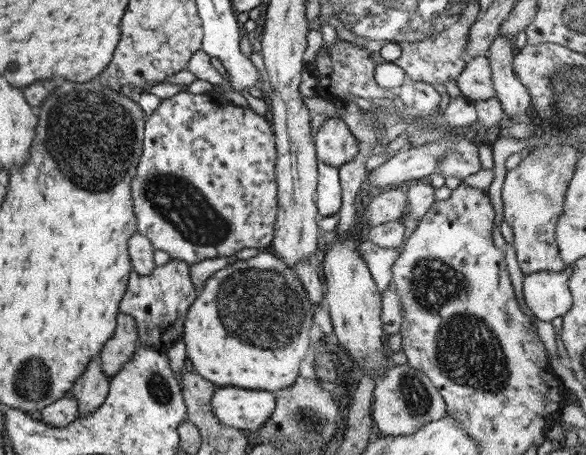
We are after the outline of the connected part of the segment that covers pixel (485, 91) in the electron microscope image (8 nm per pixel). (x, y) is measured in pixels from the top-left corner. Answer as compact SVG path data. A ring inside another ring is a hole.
M474 56L466 60L462 71L455 77L456 86L460 94L472 102L494 98L490 76L487 56Z

